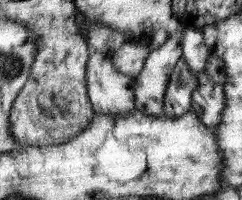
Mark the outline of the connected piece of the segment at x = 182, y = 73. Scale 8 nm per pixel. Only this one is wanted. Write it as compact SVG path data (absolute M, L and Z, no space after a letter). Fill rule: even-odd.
M182 58L176 63L163 99L163 110L168 117L181 116L191 110L193 91L197 88L198 75L189 70Z

